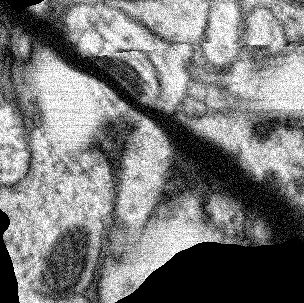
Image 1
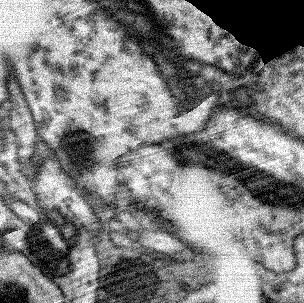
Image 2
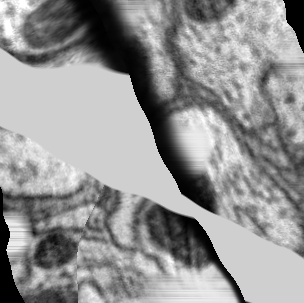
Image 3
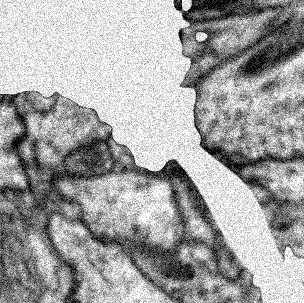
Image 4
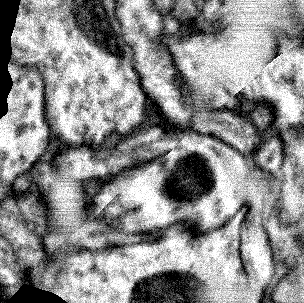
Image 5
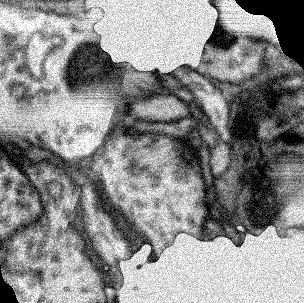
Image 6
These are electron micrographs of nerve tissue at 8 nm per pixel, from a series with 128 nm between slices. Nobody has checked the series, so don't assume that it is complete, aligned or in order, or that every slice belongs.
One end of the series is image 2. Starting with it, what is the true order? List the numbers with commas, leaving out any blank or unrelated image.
2, 6, 3, 1, 5, 4

